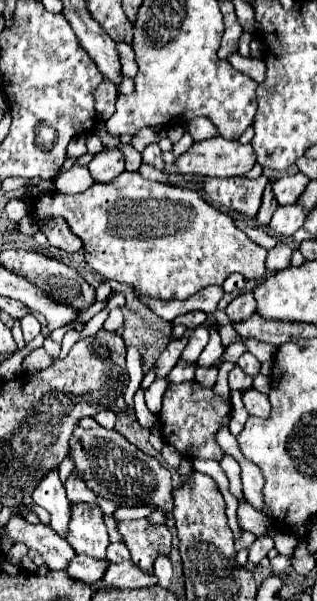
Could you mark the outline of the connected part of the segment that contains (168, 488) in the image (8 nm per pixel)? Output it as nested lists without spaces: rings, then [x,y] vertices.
[[[84,417],[70,437],[70,457],[74,463],[72,473],[78,475],[90,491],[98,497],[110,499],[116,505],[148,505],[158,511],[164,511],[166,517],[172,517],[174,499],[172,499],[172,475],[156,459],[142,453],[116,429],[106,429],[94,421],[94,417]]]

